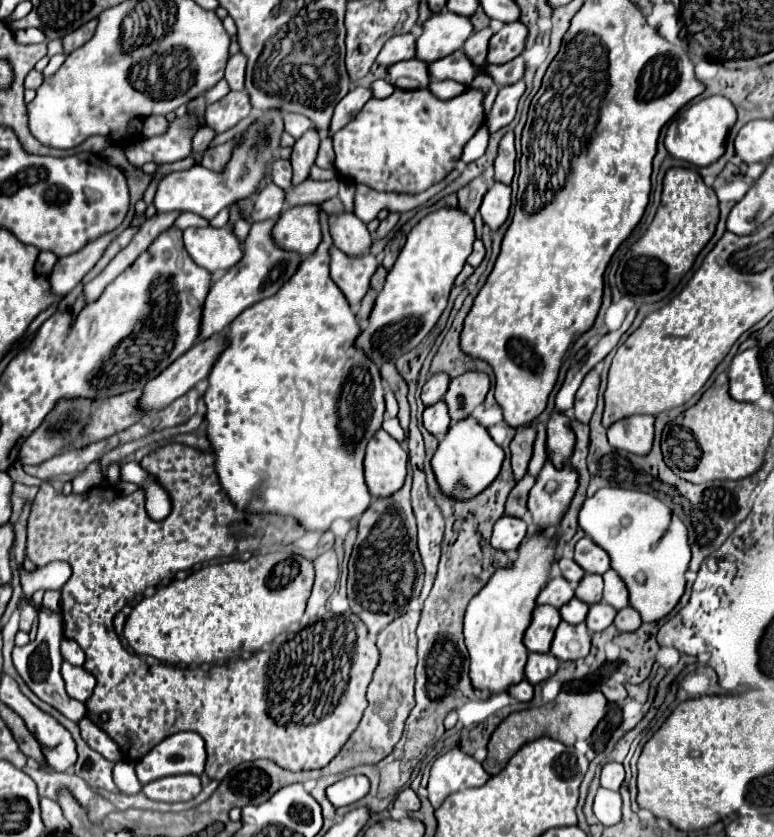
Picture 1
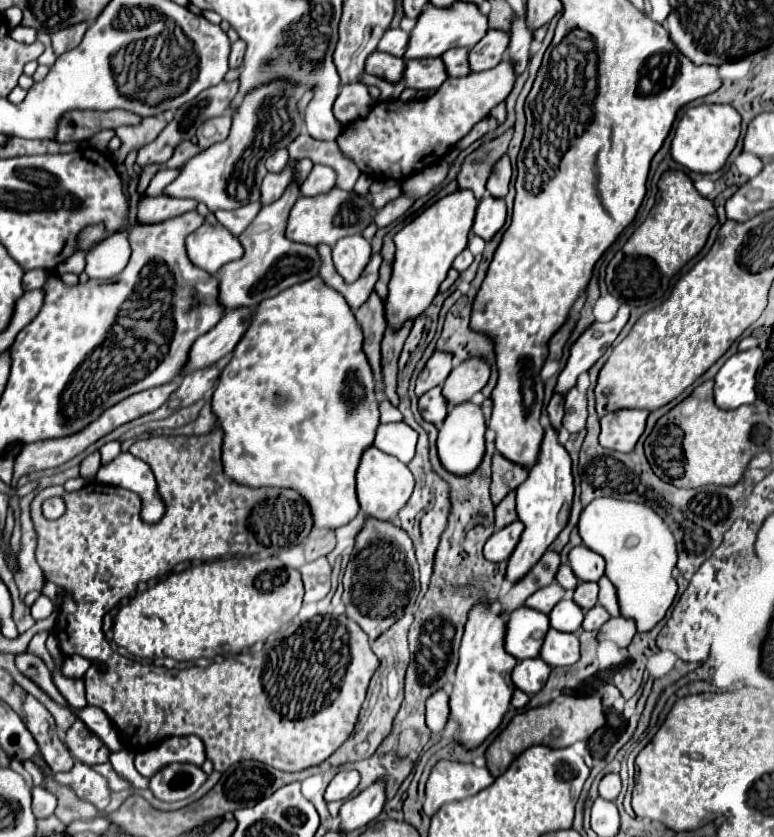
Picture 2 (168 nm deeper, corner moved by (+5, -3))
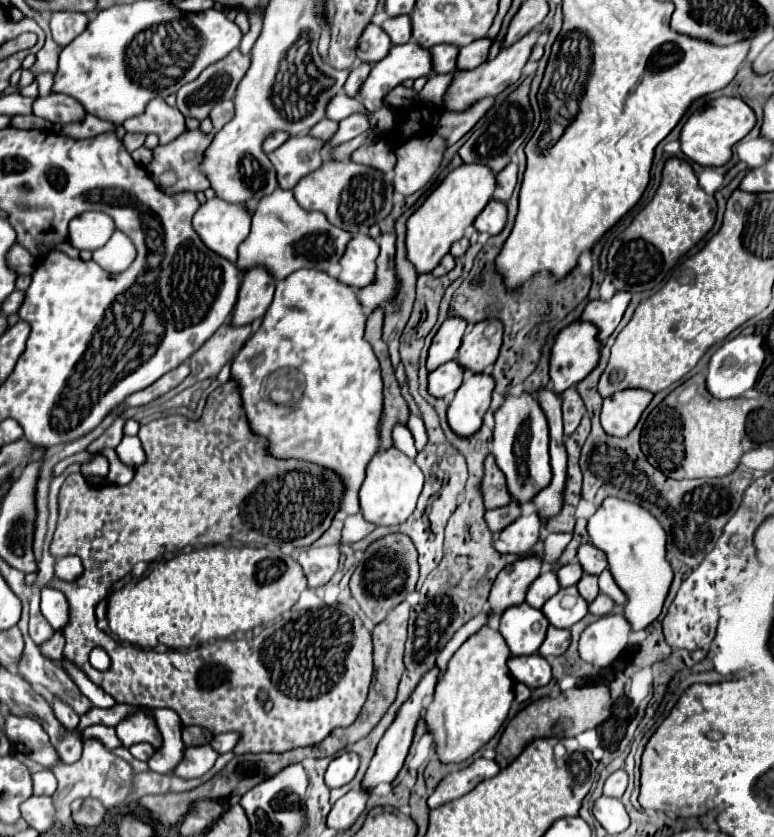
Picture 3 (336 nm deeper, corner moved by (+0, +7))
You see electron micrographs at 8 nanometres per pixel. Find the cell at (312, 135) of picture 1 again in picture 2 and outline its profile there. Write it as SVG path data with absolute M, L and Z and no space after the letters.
M292 181L290 187L284 191L284 195L260 209L256 219L248 225L248 229L238 237L238 241L244 247L242 259L234 263L226 263L220 269L220 293L218 293L218 303L228 311L228 309L242 309L242 307L256 307L260 301L278 295L280 291L308 281L318 275L320 259L316 253L316 247L306 247L302 243L294 243L284 237L286 229L286 219L300 197L300 187L298 181Z

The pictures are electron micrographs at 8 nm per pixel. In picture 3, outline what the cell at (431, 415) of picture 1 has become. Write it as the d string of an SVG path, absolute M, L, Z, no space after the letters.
M457 359L447 361L429 373L429 393L433 397L449 399L461 387L463 377L465 369L459 365L459 361Z

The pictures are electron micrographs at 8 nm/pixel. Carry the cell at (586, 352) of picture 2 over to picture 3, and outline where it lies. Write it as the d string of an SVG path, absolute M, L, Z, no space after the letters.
M617 291L609 301L601 301L601 299L589 301L581 319L595 323L599 327L599 341L605 341L619 325L629 301L631 301L631 293L623 293L623 291Z

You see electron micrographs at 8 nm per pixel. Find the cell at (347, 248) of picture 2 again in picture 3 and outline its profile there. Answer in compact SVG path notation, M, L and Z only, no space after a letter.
M355 235L347 245L345 255L341 257L341 275L339 281L363 289L375 281L375 259L379 255L379 245L369 235Z

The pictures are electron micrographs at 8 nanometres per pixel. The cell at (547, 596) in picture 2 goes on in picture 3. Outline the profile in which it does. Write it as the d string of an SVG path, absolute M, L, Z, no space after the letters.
M545 571L541 573L535 583L531 583L531 589L527 591L527 599L525 603L529 603L535 609L541 609L543 603L553 597L557 591L561 589L561 585L557 583L557 575L553 571Z

